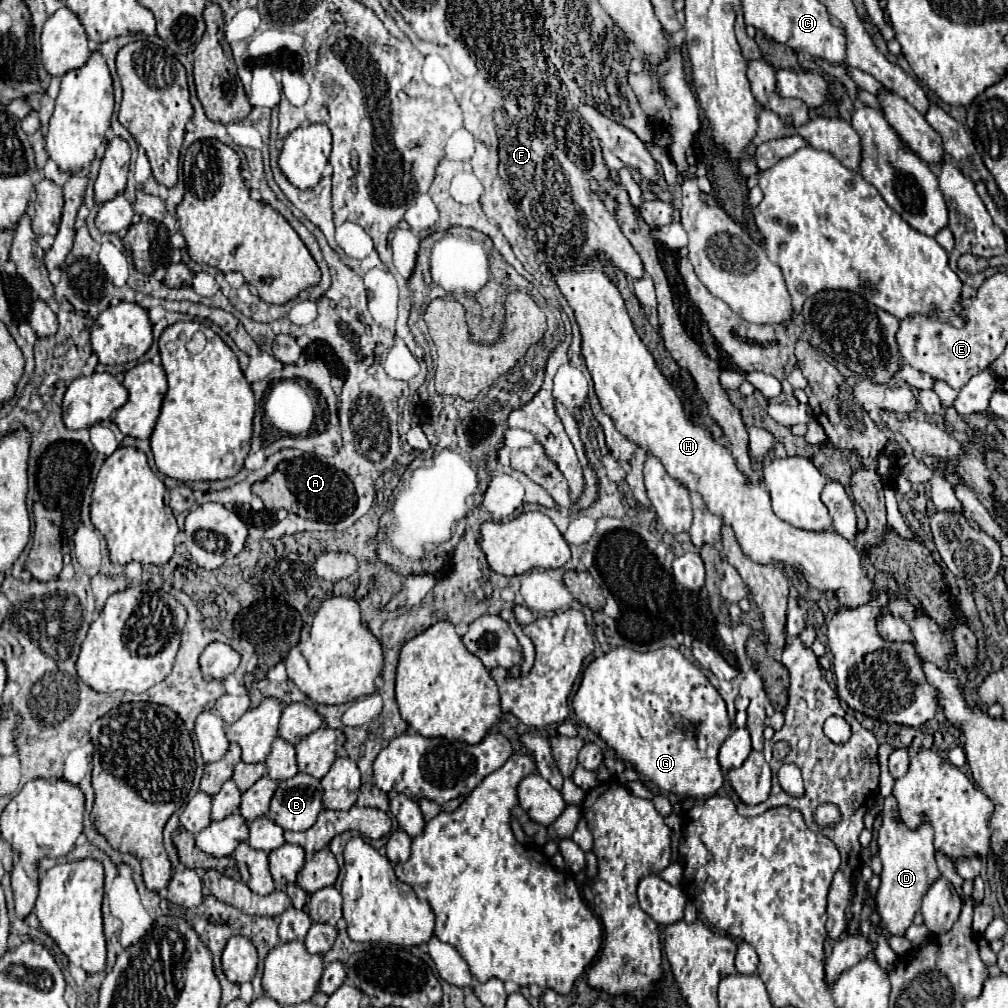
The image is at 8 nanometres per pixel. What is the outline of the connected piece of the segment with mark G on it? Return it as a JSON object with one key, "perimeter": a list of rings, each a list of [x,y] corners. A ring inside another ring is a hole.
{"perimeter":[[[614,646],[608,654],[594,658],[586,666],[572,704],[578,720],[590,726],[618,758],[630,762],[640,776],[650,778],[660,790],[678,796],[706,798],[716,794],[722,786],[724,774],[718,764],[718,750],[732,732],[726,702],[680,650],[664,646],[654,652],[636,652],[626,646]]]}

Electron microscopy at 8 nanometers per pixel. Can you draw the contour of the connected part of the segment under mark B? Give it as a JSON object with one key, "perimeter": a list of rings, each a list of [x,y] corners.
{"perimeter":[[[298,772],[294,778],[280,782],[266,816],[284,830],[308,830],[324,806],[322,796],[320,780]]]}

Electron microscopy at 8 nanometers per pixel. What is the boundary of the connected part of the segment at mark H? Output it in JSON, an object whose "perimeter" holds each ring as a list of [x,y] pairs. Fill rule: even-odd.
{"perimeter":[[[586,264],[572,268],[570,272],[560,270],[554,274],[554,280],[574,308],[582,332],[582,354],[592,374],[596,396],[616,428],[628,440],[660,458],[666,472],[686,490],[698,492],[708,510],[718,512],[724,524],[732,526],[742,552],[752,562],[772,564],[780,560],[804,574],[810,586],[836,592],[846,608],[866,604],[874,590],[870,578],[862,570],[860,552],[832,530],[800,530],[772,512],[766,488],[748,480],[736,466],[732,454],[720,446],[704,426],[694,424],[684,414],[680,396],[636,334],[624,300],[606,274],[598,266]]]}

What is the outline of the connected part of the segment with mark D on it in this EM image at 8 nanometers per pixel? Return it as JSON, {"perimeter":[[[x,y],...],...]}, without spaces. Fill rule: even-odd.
{"perimeter":[[[896,798],[884,800],[882,810],[882,826],[878,834],[880,846],[880,860],[882,860],[882,884],[876,892],[874,908],[880,914],[880,928],[894,936],[904,936],[908,926],[912,924],[914,914],[920,910],[920,900],[924,892],[940,878],[936,860],[934,860],[934,846],[932,846],[932,828],[928,824],[920,826],[918,830],[908,830],[904,822],[896,820],[898,816],[898,802]]]}

